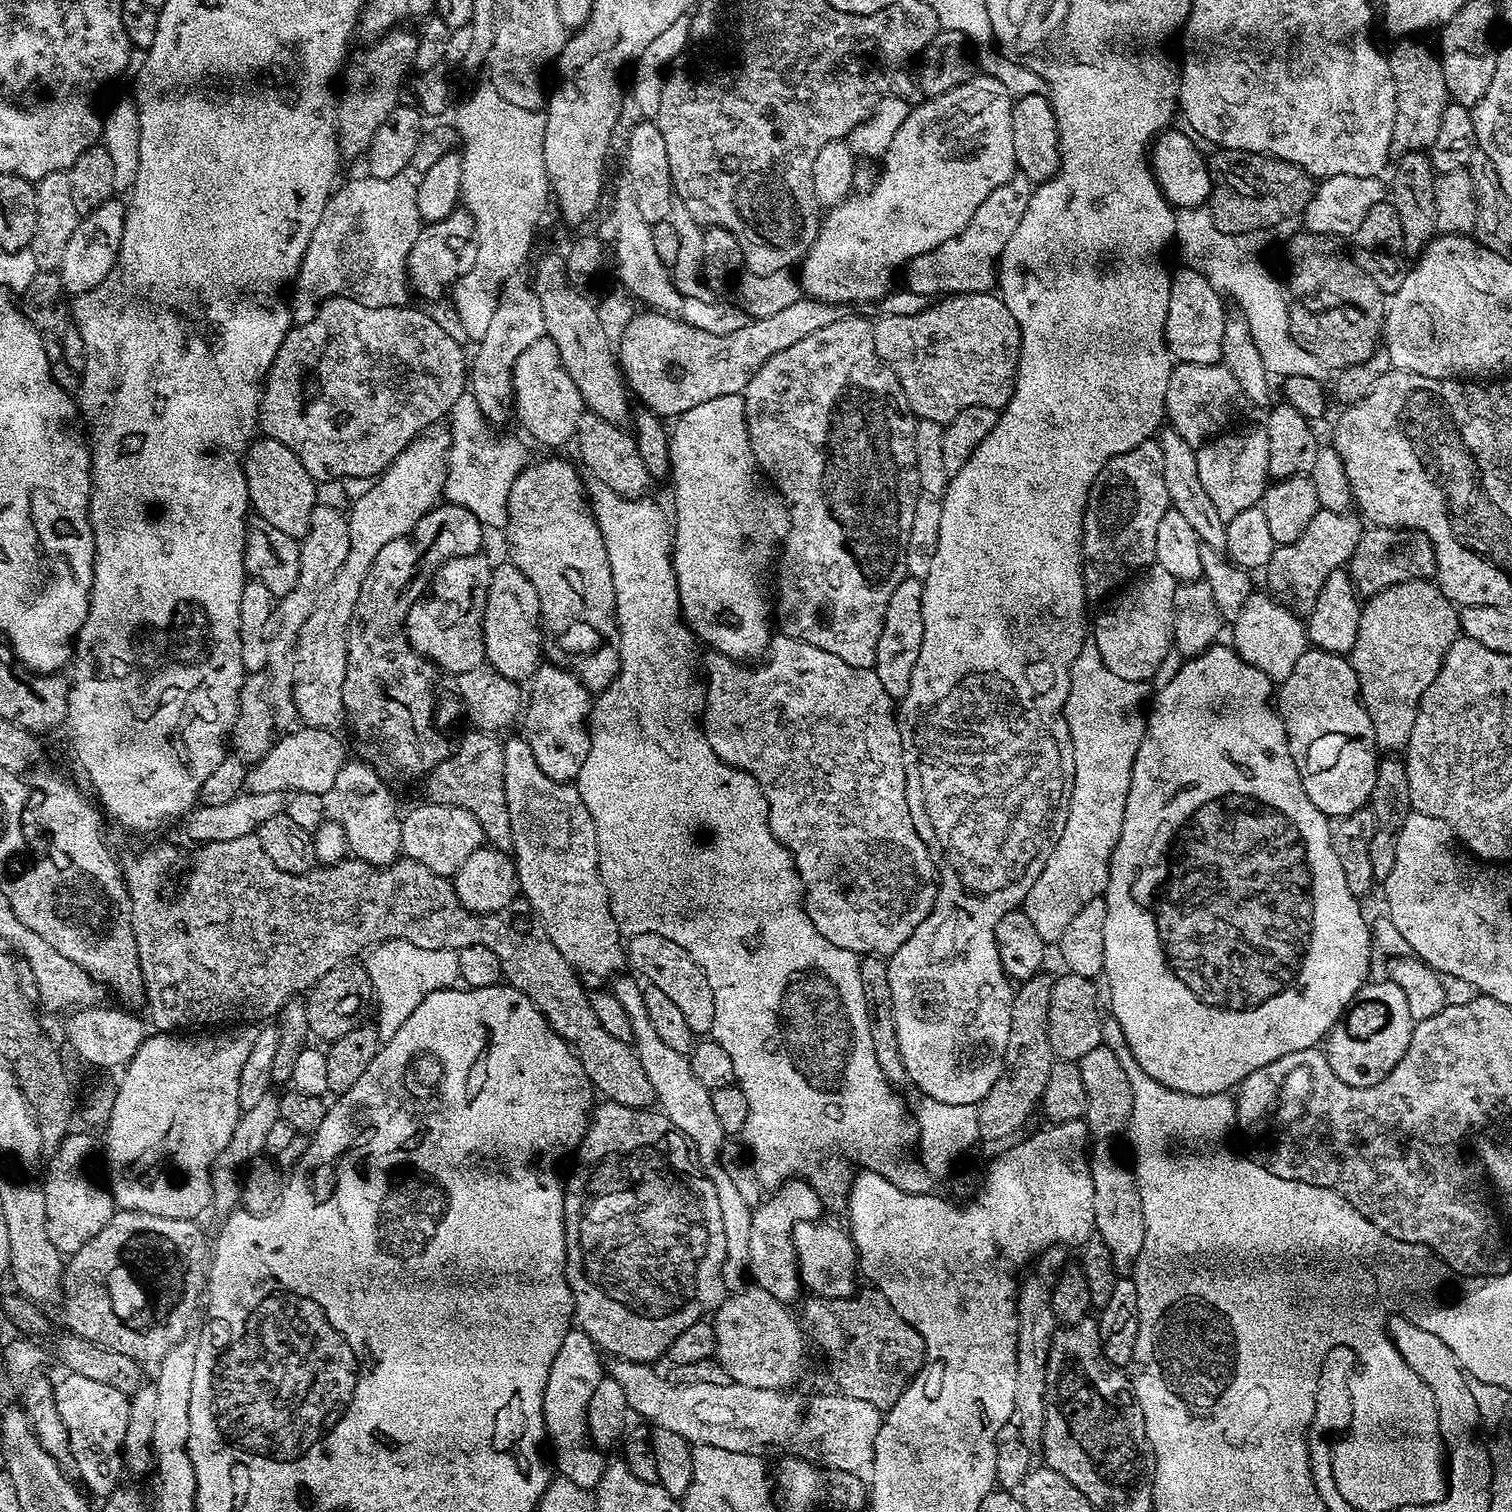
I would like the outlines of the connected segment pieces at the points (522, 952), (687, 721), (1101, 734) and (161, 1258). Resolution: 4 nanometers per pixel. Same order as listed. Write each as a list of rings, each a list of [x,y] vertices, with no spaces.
[[[256,834],[243,836],[242,838],[230,838],[226,842],[201,844],[195,850],[197,851],[196,861],[193,862],[192,869],[189,870],[188,877],[184,880],[184,889],[172,901],[163,900],[160,897],[160,891],[164,888],[164,875],[167,874],[168,867],[172,864],[170,853],[144,852],[137,860],[130,861],[128,868],[126,864],[123,869],[128,893],[132,899],[132,919],[136,930],[140,969],[144,979],[144,1000],[146,1005],[148,1004],[149,1017],[147,1016],[147,1019],[150,1024],[150,1019],[152,1019],[152,1024],[156,1027],[153,1029],[157,1033],[176,1034],[181,1030],[200,1030],[203,1029],[200,1028],[203,1024],[220,1024],[216,1026],[224,1026],[227,1025],[224,1024],[227,1020],[230,1022],[229,1025],[232,1026],[253,1026],[252,1024],[257,1023],[256,1025],[259,1025],[261,1022],[271,1021],[285,1003],[307,993],[312,985],[317,984],[322,978],[322,974],[326,974],[340,964],[359,957],[356,956],[359,952],[364,954],[377,944],[385,944],[387,940],[405,940],[414,946],[422,946],[422,950],[450,950],[451,952],[456,952],[466,946],[487,946],[494,954],[498,954],[498,962],[502,962],[503,979],[511,987],[516,988],[522,994],[526,994],[526,998],[530,998],[530,1002],[534,1002],[534,1006],[546,1018],[548,1025],[568,1043],[572,1053],[578,1058],[578,1062],[582,1062],[582,1070],[586,1070],[586,1078],[592,1083],[593,1089],[599,1095],[600,1092],[604,1095],[601,1097],[605,1101],[618,1106],[641,1108],[643,1110],[651,1109],[656,1104],[654,1086],[650,1086],[650,1078],[646,1078],[646,1070],[642,1070],[642,1062],[638,1062],[635,1048],[631,1044],[622,1042],[618,1038],[610,1038],[610,1034],[606,1034],[602,1022],[598,1022],[598,1016],[594,1014],[594,1010],[590,1010],[586,990],[580,986],[580,984],[582,985],[581,977],[576,969],[571,968],[566,962],[566,958],[562,958],[562,954],[558,954],[558,946],[554,946],[554,942],[550,942],[546,930],[542,930],[540,921],[532,913],[532,907],[528,905],[527,900],[517,898],[513,900],[510,906],[506,906],[497,912],[471,912],[466,910],[466,906],[462,906],[462,902],[456,893],[456,885],[449,877],[434,874],[434,870],[430,870],[426,866],[407,858],[401,858],[395,864],[386,865],[385,868],[375,868],[373,864],[367,864],[365,860],[345,858],[339,864],[304,872],[301,876],[286,874],[280,872],[278,866],[274,866],[274,862],[270,862],[270,857],[267,856],[266,850],[262,850],[262,842],[259,835]]]
[[[595,478],[587,481],[586,491],[588,502],[592,506],[592,517],[602,530],[602,542],[606,542],[606,554],[612,567],[616,595],[616,625],[620,631],[618,641],[620,669],[612,685],[595,697],[590,721],[590,754],[586,754],[586,762],[582,762],[582,770],[576,775],[574,783],[578,794],[582,794],[582,802],[586,802],[586,810],[590,810],[594,818],[598,838],[596,849],[600,851],[600,877],[608,891],[614,922],[625,937],[658,934],[682,946],[682,950],[686,950],[686,954],[694,958],[702,974],[706,974],[706,982],[710,982],[710,990],[714,994],[714,1026],[710,1033],[711,1039],[716,1040],[718,1046],[729,1050],[740,1048],[738,1064],[741,1069],[772,1068],[772,1076],[752,1072],[749,1076],[741,1075],[738,1080],[738,1086],[746,1094],[748,1103],[748,1117],[742,1140],[751,1155],[761,1189],[775,1190],[793,1178],[803,1180],[816,1192],[821,1205],[827,1211],[829,1208],[832,1212],[843,1213],[848,1206],[848,1191],[854,1175],[852,1164],[860,1163],[865,1169],[886,1173],[888,1180],[904,1192],[931,1193],[934,1180],[914,1155],[913,1145],[917,1143],[918,1135],[916,1121],[892,1085],[886,1078],[882,1078],[878,1058],[874,1058],[870,1026],[866,1026],[866,998],[862,998],[862,977],[858,974],[861,957],[855,952],[842,950],[826,942],[826,938],[818,934],[818,930],[804,910],[804,889],[800,887],[796,863],[792,860],[792,855],[776,841],[768,825],[768,803],[764,791],[750,774],[722,762],[718,754],[714,754],[710,742],[704,736],[702,727],[704,684],[696,681],[696,672],[688,661],[689,637],[686,635],[686,625],[680,615],[680,595],[676,589],[676,575],[672,569],[674,532],[670,527],[669,517],[667,520],[663,510],[654,501],[648,500],[649,498],[631,500],[619,496],[610,490],[610,486]]]
[[[1085,642],[1082,650],[1078,650],[1078,658],[1074,658],[1070,666],[1070,690],[1066,698],[1064,717],[1074,746],[1074,790],[1070,794],[1066,830],[1062,838],[1058,838],[1050,858],[1046,858],[1046,866],[1038,882],[1030,886],[1030,894],[1026,894],[1022,905],[1026,918],[1030,918],[1034,930],[1038,930],[1045,945],[1052,946],[1060,941],[1066,926],[1082,906],[1086,906],[1091,899],[1103,897],[1108,886],[1108,864],[1112,860],[1114,846],[1122,834],[1122,818],[1126,814],[1126,794],[1130,794],[1134,758],[1144,737],[1146,705],[1150,700],[1148,687],[1145,682],[1126,682],[1126,678],[1118,678],[1118,674],[1114,674],[1102,662],[1096,644],[1091,642]]]
[[[123,1210],[113,1211],[110,1222],[90,1238],[78,1251],[67,1257],[64,1274],[62,1277],[62,1301],[64,1300],[64,1324],[69,1333],[81,1336],[95,1344],[101,1344],[104,1348],[124,1354],[126,1358],[136,1360],[142,1366],[156,1366],[160,1360],[166,1357],[170,1348],[174,1346],[188,1330],[193,1327],[192,1319],[196,1316],[196,1307],[201,1307],[206,1296],[208,1286],[208,1273],[210,1271],[210,1244],[204,1241],[204,1232],[196,1225],[195,1219],[179,1220],[178,1218],[162,1218],[158,1214],[146,1214],[145,1212],[126,1212]]]

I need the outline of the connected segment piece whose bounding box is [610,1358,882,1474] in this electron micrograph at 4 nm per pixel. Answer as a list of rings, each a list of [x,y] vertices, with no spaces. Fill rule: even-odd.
[[[613,1359],[610,1376],[622,1386],[626,1402],[649,1425],[682,1434],[689,1444],[718,1446],[721,1450],[760,1456],[771,1448],[785,1448],[785,1453],[810,1460],[836,1472],[857,1474],[871,1469],[874,1438],[882,1423],[881,1409],[850,1398],[836,1396],[788,1396],[784,1390],[758,1390],[754,1386],[682,1386],[672,1384],[655,1372],[652,1364]]]

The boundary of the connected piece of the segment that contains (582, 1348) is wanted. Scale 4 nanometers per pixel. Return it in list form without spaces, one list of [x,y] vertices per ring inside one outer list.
[[[570,1330],[562,1338],[562,1347],[554,1354],[554,1366],[550,1366],[550,1378],[546,1378],[546,1390],[542,1398],[544,1434],[547,1443],[552,1443],[552,1456],[563,1479],[574,1482],[574,1486],[595,1489],[602,1478],[606,1456],[592,1443],[586,1422],[586,1406],[590,1406],[590,1394],[594,1386],[605,1379],[606,1368],[600,1365],[602,1353],[586,1333]]]

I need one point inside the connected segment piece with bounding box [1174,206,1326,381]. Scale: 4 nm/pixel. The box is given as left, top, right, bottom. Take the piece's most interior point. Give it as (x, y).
(1234, 265)

